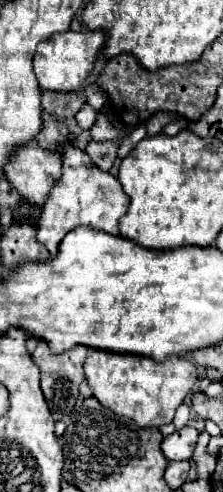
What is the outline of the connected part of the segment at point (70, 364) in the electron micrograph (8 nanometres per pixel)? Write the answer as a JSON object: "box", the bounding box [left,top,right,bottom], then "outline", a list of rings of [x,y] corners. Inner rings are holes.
{"box":[34,339,88,421],"outline":[[[44,339],[38,341],[36,345],[36,351],[34,351],[34,361],[40,369],[40,385],[42,385],[42,391],[44,391],[44,397],[50,405],[50,411],[52,411],[52,417],[54,421],[60,421],[64,419],[68,413],[72,413],[74,405],[76,405],[76,399],[78,399],[78,387],[80,383],[84,381],[84,359],[88,355],[88,347],[84,345],[74,345],[72,349],[64,351],[64,353],[54,353],[52,349],[48,349],[48,343]]]}

